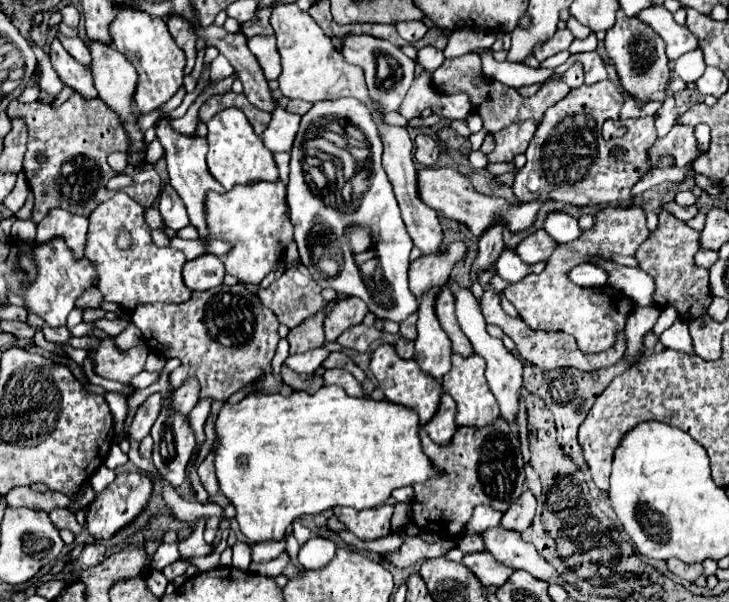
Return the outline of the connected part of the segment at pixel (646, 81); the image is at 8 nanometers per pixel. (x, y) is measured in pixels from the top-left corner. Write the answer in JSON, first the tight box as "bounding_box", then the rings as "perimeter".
{"bounding_box":[605,10,669,102],"perimeter":[[[619,10],[617,24],[607,30],[605,50],[609,60],[615,64],[619,72],[623,90],[631,94],[637,102],[649,102],[655,92],[665,92],[665,86],[669,82],[669,68],[667,68],[669,60],[665,56],[665,44],[653,32],[653,28],[639,22],[637,18],[625,16],[625,12]]]}

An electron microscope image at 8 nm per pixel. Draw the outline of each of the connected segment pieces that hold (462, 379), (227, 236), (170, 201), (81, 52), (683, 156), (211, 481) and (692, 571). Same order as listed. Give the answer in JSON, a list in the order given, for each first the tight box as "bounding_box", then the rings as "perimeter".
[{"bounding_box":[441,354,499,426],"perimeter":[[[453,354],[451,356],[453,368],[443,376],[441,380],[441,388],[443,392],[451,394],[453,400],[457,402],[457,414],[455,414],[455,422],[459,426],[485,426],[491,424],[497,416],[499,416],[499,408],[497,408],[497,400],[485,380],[485,362],[481,360],[481,356],[473,354],[463,358],[461,354]]]},{"bounding_box":[205,180,293,288],"perimeter":[[[281,180],[235,186],[225,194],[207,192],[205,220],[211,238],[231,244],[231,250],[225,256],[227,274],[253,288],[273,270],[293,242],[293,224],[287,218],[285,184]]]},{"bounding_box":[159,184,189,230],"perimeter":[[[169,184],[163,188],[163,192],[159,196],[159,212],[161,212],[163,222],[173,230],[185,228],[189,224],[185,206],[183,206],[181,198],[177,196],[177,192],[173,192],[173,188]]]},{"bounding_box":[57,34,91,66],"perimeter":[[[57,34],[57,38],[61,40],[61,44],[65,46],[65,50],[83,66],[91,66],[91,54],[89,50],[85,48],[85,42],[77,36],[77,38],[65,38],[61,34]]]},{"bounding_box":[649,124,699,168],"perimeter":[[[675,124],[665,138],[659,138],[653,144],[653,150],[649,150],[649,156],[653,160],[651,168],[657,166],[657,158],[663,154],[671,154],[675,158],[675,166],[679,168],[691,164],[691,160],[699,154],[699,144],[695,140],[693,126]]]},{"bounding_box":[197,442,219,494],"perimeter":[[[213,442],[209,454],[205,456],[205,460],[203,460],[203,462],[199,464],[199,468],[197,468],[199,478],[201,478],[201,482],[203,482],[203,486],[205,486],[205,490],[207,490],[209,494],[215,494],[215,492],[219,490],[217,478],[215,478],[215,466],[213,466],[215,456],[217,456],[217,442]]]},{"bounding_box":[667,558,703,582],"perimeter":[[[671,558],[667,560],[667,566],[673,574],[681,576],[683,580],[689,580],[689,582],[695,582],[699,576],[703,576],[703,564],[701,562],[695,562],[695,564],[685,564],[677,558]]]}]

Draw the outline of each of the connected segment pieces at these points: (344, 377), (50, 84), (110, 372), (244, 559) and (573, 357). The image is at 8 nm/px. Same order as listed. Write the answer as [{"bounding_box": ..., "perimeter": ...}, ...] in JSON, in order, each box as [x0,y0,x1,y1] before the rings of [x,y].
[{"bounding_box":[323,370,365,396],"perimeter":[[[325,370],[323,374],[323,386],[341,386],[351,396],[365,396],[361,390],[361,384],[345,370]]]},{"bounding_box":[31,43,63,94],"perimeter":[[[32,43],[31,48],[41,64],[41,76],[39,76],[39,86],[41,90],[49,92],[49,94],[59,94],[61,88],[63,88],[63,82],[59,80],[59,76],[53,72],[53,66],[49,62],[49,56],[39,48],[38,45]]]},{"bounding_box":[89,338,149,384],"perimeter":[[[101,338],[101,344],[89,352],[93,352],[95,372],[99,376],[123,384],[129,384],[129,380],[145,368],[145,360],[149,354],[141,346],[121,352],[109,338]]]},{"bounding_box":[233,540,251,570],"perimeter":[[[237,540],[233,544],[233,566],[239,568],[239,570],[247,570],[249,564],[251,564],[251,560],[249,560],[249,544]]]},{"bounding_box":[479,290,625,370],"perimeter":[[[485,290],[481,300],[479,300],[479,306],[481,306],[481,312],[485,316],[485,320],[489,324],[495,324],[495,326],[501,326],[501,330],[515,342],[517,346],[517,352],[523,360],[543,368],[543,370],[553,370],[553,368],[575,368],[575,370],[599,370],[599,368],[607,368],[607,366],[613,366],[621,360],[623,352],[625,352],[625,334],[621,334],[621,340],[617,340],[617,348],[611,348],[609,352],[601,352],[601,354],[583,354],[573,336],[565,334],[565,332],[545,332],[545,330],[533,330],[529,328],[521,318],[511,318],[503,312],[501,308],[501,296],[491,292],[491,290]]]}]

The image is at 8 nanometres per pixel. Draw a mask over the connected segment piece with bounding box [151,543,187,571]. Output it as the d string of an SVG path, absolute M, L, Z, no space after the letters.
M161 544L152 557L151 567L155 570L162 571L165 566L180 560L187 559L181 556L177 544Z

